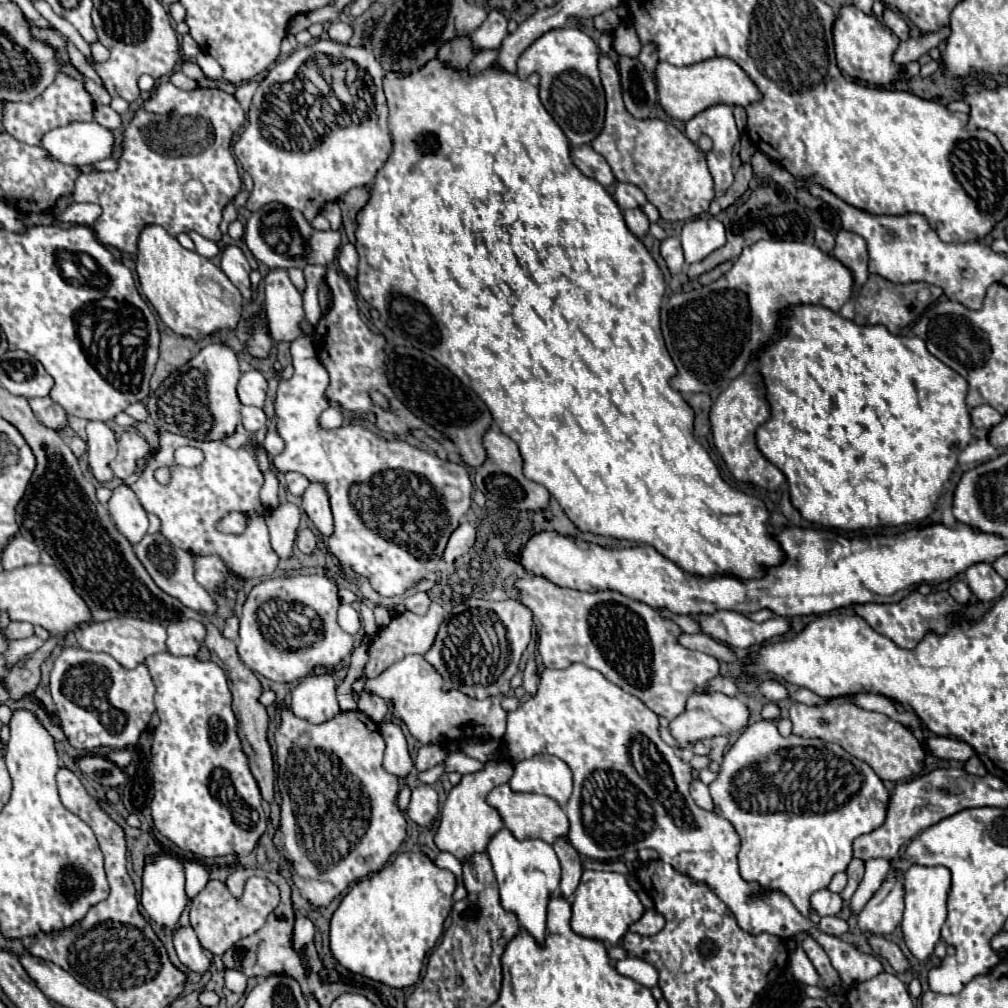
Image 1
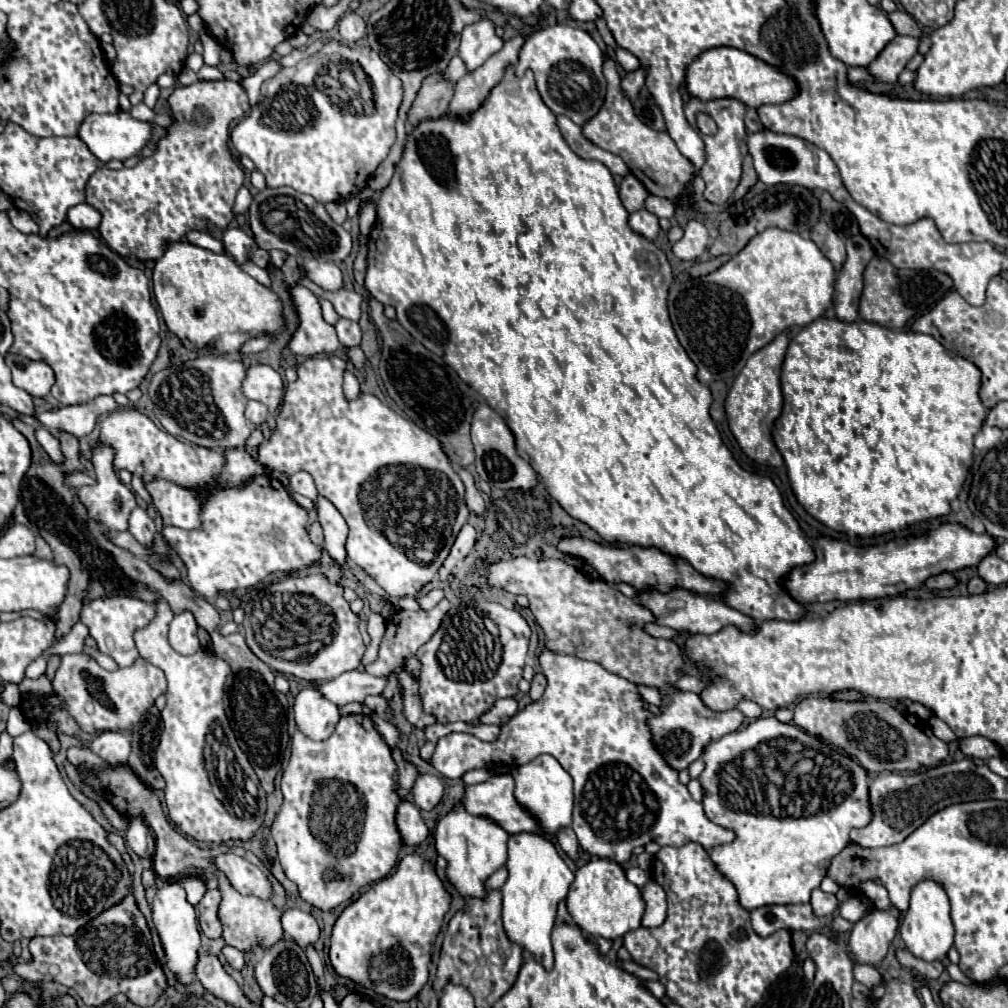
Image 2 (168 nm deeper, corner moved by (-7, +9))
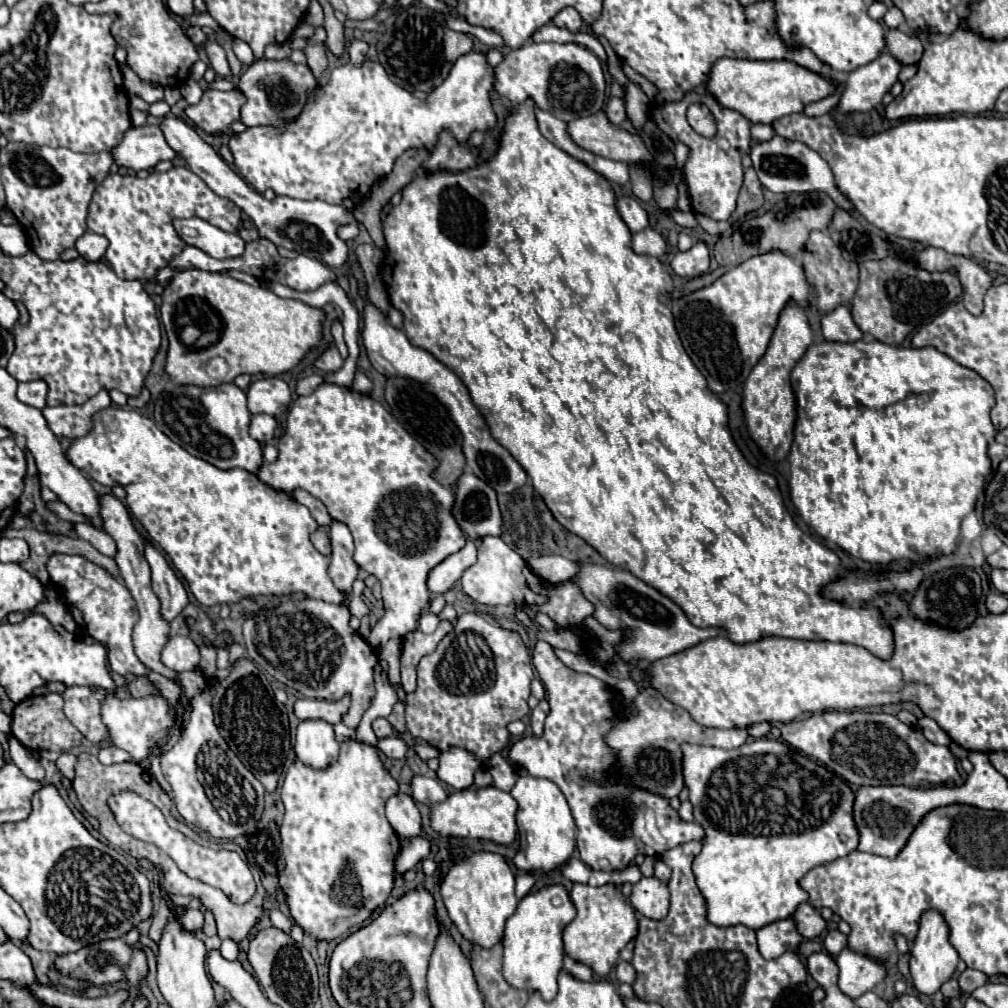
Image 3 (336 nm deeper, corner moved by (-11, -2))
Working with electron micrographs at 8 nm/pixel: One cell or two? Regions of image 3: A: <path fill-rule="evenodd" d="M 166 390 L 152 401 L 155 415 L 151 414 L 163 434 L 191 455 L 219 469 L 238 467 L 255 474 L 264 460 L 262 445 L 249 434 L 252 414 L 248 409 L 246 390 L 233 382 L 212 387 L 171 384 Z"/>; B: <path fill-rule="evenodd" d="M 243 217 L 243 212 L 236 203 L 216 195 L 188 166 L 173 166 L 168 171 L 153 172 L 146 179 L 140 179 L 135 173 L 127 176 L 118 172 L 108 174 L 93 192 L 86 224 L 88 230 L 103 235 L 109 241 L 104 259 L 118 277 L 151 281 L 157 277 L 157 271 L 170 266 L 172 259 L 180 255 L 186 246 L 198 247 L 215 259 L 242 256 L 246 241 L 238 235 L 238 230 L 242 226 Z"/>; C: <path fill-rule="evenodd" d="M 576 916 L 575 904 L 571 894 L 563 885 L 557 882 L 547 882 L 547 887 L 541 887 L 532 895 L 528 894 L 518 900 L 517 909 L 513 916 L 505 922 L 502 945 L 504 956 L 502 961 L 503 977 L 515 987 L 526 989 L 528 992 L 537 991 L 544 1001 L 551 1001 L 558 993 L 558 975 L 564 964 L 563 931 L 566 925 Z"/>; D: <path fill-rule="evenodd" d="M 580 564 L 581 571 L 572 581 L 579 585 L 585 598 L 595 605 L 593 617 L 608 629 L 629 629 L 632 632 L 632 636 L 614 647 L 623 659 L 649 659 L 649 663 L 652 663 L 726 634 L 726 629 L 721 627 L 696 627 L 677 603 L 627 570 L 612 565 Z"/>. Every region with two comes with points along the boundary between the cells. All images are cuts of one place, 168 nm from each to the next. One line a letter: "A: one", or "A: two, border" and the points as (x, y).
A: one
B: two, border (237, 232), (224, 230), (198, 216), (177, 217), (172, 221), (172, 225), (186, 245)
C: one
D: one

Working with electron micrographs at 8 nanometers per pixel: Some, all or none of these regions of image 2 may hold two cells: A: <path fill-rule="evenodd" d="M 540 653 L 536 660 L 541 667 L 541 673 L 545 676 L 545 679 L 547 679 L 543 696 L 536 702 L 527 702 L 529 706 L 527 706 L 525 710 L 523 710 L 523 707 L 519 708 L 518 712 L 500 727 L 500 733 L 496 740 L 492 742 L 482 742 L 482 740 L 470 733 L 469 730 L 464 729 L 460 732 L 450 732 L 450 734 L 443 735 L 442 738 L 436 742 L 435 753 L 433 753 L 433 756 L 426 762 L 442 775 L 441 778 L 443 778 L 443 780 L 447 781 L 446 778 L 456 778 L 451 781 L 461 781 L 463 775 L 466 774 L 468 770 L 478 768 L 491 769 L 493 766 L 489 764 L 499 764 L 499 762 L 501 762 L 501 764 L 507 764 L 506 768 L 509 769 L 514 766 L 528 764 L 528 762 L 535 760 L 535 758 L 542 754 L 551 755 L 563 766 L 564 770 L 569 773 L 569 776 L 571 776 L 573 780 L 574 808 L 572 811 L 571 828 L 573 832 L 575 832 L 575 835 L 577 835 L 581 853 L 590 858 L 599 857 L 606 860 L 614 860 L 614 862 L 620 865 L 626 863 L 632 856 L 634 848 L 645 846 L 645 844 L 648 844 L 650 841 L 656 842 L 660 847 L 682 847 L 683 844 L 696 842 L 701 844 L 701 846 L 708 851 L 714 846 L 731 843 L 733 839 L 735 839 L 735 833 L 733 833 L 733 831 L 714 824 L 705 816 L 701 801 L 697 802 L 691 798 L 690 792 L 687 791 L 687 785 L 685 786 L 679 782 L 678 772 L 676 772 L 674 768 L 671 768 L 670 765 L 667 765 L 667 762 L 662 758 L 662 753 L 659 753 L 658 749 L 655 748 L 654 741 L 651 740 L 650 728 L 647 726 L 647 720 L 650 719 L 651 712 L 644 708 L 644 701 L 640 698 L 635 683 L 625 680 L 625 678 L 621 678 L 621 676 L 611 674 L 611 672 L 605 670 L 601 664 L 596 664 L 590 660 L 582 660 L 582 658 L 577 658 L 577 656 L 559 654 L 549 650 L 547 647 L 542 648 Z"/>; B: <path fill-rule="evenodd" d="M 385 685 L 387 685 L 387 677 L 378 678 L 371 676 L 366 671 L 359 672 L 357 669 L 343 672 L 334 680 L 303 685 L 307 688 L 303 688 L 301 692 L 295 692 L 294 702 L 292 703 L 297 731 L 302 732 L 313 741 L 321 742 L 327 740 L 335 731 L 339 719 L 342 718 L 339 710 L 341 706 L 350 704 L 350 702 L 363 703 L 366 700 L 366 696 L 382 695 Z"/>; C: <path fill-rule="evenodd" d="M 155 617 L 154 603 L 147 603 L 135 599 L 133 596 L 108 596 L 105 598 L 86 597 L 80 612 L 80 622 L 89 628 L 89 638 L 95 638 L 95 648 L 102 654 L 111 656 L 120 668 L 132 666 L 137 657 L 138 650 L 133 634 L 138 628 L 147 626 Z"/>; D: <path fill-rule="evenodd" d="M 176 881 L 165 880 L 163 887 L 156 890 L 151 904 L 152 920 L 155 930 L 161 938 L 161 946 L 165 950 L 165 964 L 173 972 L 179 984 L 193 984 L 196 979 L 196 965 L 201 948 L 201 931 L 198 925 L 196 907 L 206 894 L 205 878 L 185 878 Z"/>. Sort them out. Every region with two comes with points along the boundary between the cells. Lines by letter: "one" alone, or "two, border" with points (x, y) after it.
A: one
B: two, border (315, 684), (316, 689), (338, 708)
C: one
D: two, border (177, 880), (184, 890), (186, 899), (195, 907)

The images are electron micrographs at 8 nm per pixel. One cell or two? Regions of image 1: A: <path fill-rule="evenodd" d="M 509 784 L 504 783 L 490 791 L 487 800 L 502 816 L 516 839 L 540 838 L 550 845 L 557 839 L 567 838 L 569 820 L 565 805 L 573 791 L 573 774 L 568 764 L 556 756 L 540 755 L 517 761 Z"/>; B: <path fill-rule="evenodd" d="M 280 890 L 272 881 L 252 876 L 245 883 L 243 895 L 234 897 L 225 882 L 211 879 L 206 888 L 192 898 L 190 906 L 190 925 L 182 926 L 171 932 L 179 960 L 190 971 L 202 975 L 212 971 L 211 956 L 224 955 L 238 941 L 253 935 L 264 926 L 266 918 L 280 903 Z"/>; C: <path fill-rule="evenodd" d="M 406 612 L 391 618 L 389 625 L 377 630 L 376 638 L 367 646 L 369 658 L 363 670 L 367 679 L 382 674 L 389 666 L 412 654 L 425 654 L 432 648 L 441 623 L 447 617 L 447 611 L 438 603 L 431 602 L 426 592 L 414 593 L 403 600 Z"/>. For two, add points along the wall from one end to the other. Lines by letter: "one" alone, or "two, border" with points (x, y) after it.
A: two, border (509, 784), (517, 791), (538, 792), (550, 796), (564, 808)
B: two, border (188, 925), (195, 932), (201, 947), (210, 956)
C: two, border (431, 602), (427, 606), (427, 611), (423, 614), (416, 614), (410, 610), (406, 611)

